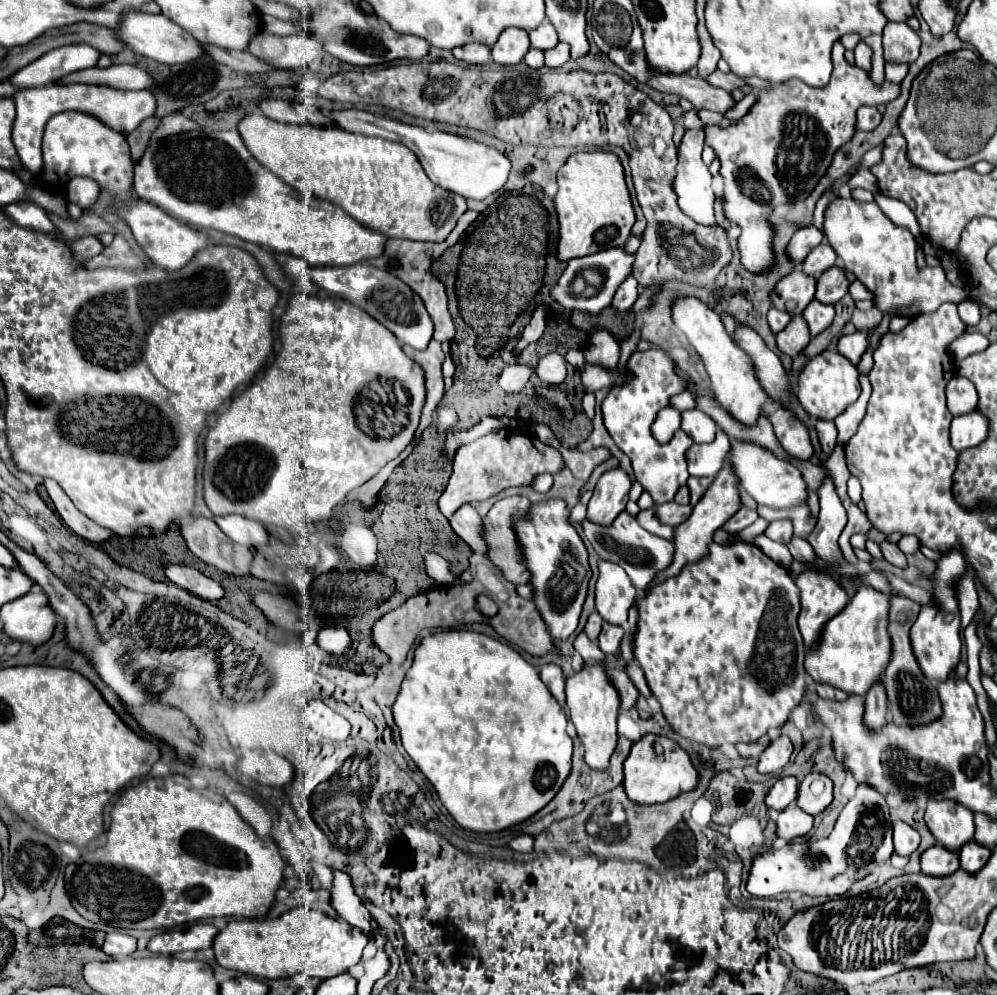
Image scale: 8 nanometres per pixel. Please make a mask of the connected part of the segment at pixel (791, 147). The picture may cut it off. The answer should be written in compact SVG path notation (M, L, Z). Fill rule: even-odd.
M835 42L835 68L827 86L811 88L801 80L787 80L771 90L759 90L757 104L739 122L728 128L710 125L705 129L705 143L721 160L721 176L725 180L723 210L727 220L741 228L737 240L741 264L753 274L769 272L775 266L775 230L769 222L769 214L777 206L775 194L783 194L783 190L813 190L827 172L835 150L851 140L857 108L869 102L877 102L877 106L887 104L901 94L901 86L895 82L883 80L881 86L875 84L871 74L849 64L843 52L843 44ZM747 174L759 178L759 182L771 190L767 202L755 202L755 198L743 194L743 178L747 178Z

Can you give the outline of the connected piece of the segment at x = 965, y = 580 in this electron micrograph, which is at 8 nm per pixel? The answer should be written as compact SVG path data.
M963 574L955 584L957 584L955 596L957 596L957 602L959 602L959 612L961 612L961 628L967 628L971 624L971 620L975 618L975 612L979 610L979 598L977 598L977 592L975 592L973 576Z

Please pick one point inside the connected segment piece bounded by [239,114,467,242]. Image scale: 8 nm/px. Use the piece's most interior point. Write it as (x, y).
(380, 183)

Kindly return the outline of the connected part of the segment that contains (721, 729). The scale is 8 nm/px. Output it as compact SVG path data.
M733 542L733 544L711 544L709 554L703 556L695 564L687 564L677 576L667 578L661 584L651 586L645 592L645 598L639 600L637 604L637 630L633 636L633 654L635 660L639 662L641 670L645 672L647 686L661 704L661 712L669 724L669 728L683 738L689 738L693 742L701 742L707 748L719 748L721 744L739 744L739 742L755 742L763 734L767 734L769 728L781 728L791 710L801 702L805 694L805 668L803 668L803 658L805 658L805 646L801 632L797 628L797 616L799 616L799 588L795 586L791 574L787 568L779 566L771 558L767 558L757 546L747 544L747 542Z

